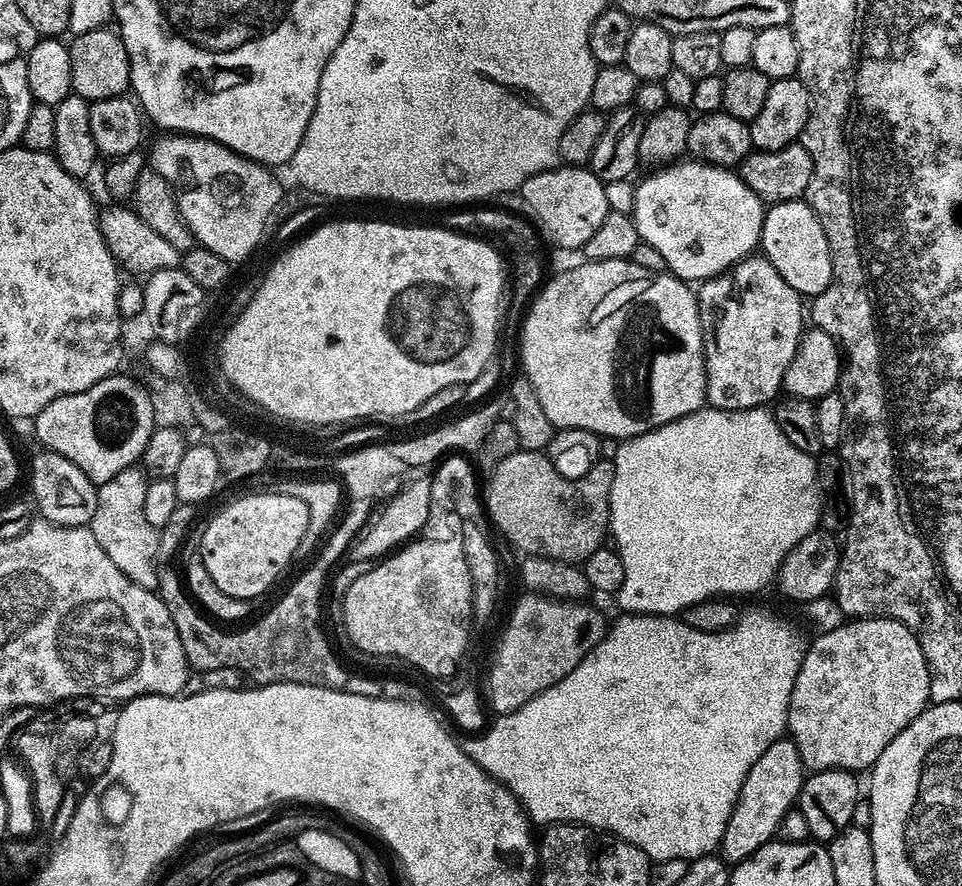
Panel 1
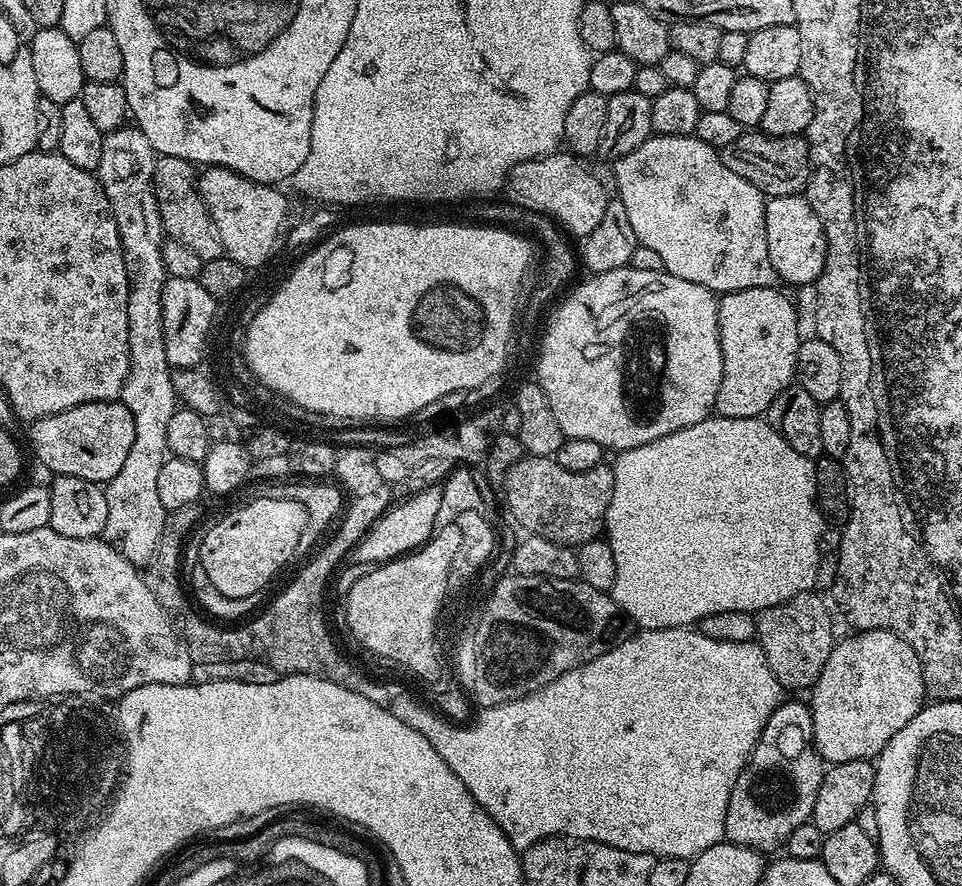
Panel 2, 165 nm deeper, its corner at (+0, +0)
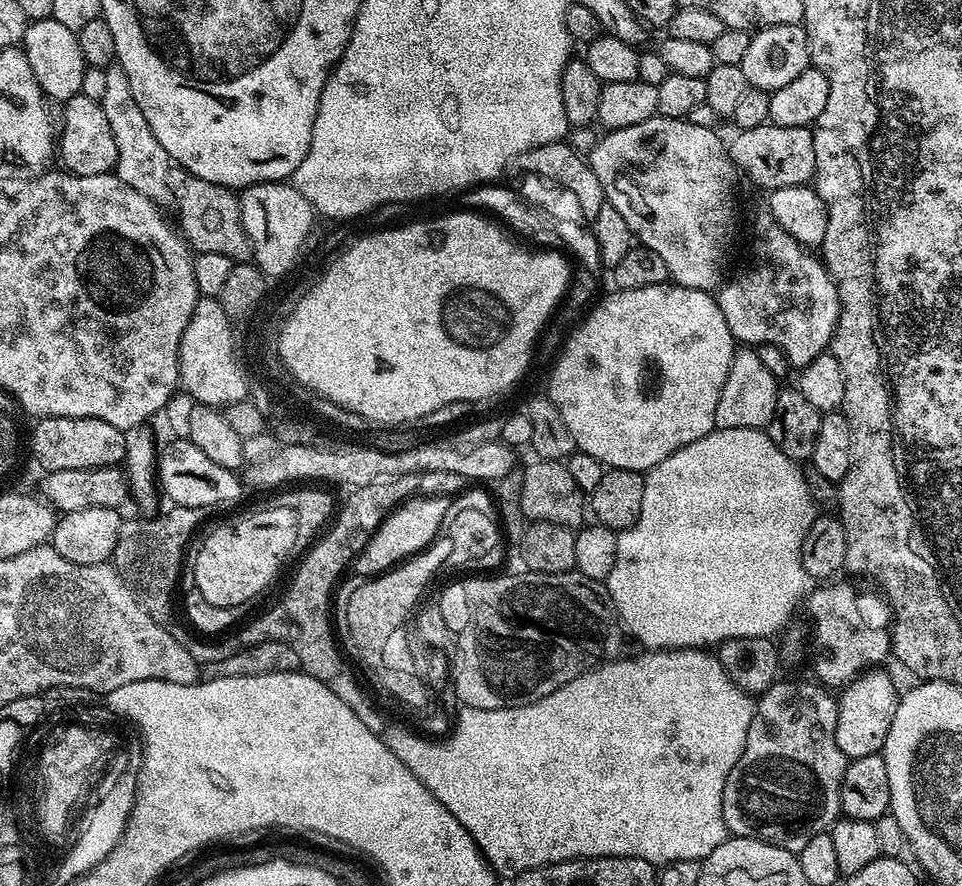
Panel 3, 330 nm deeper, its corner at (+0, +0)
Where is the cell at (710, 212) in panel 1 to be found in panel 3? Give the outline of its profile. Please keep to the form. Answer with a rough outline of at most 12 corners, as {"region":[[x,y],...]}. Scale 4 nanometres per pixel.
{"region":[[716,128],[605,131],[605,201],[675,283],[719,289],[738,172]]}

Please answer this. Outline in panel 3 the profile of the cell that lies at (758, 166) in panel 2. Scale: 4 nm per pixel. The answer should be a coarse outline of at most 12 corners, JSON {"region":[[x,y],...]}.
{"region":[[811,127],[735,133],[732,163],[763,190],[816,174]]}

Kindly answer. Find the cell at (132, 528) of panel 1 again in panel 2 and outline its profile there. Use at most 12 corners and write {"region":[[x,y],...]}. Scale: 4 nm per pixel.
{"region":[[125,126],[94,173],[126,262],[134,446],[102,536],[137,566],[165,537],[158,470],[178,407],[162,324],[158,154]]}

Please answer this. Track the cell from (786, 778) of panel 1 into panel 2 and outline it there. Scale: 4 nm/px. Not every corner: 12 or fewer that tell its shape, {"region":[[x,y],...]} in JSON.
{"region":[[807,703],[770,714],[734,782],[727,843],[787,845],[826,771]]}

